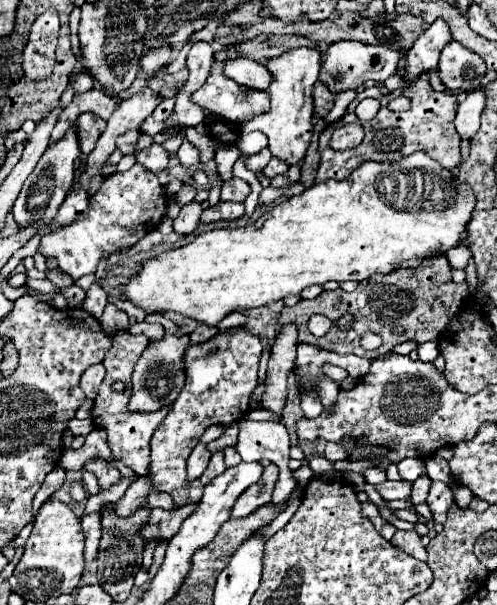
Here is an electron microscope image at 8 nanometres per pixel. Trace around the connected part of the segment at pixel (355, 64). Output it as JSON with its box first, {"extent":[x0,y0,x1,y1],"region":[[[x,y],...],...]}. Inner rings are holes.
{"extent":[319,41,403,93],"region":[[[337,41],[327,47],[323,53],[323,63],[319,71],[319,81],[333,93],[341,93],[347,89],[359,89],[365,81],[377,81],[383,83],[387,77],[395,75],[397,71],[397,61],[403,53],[383,47],[383,45],[365,45],[365,43],[355,43],[355,41]]]}

